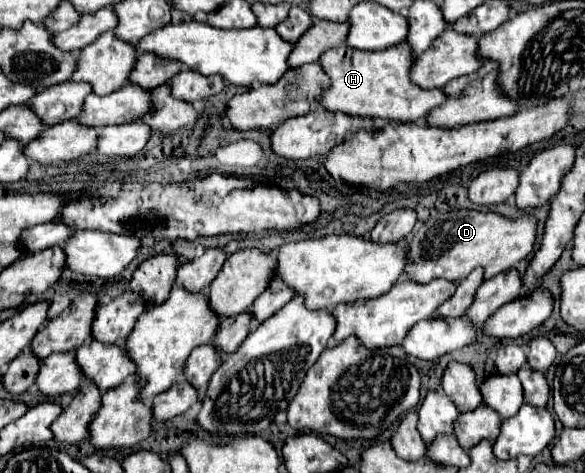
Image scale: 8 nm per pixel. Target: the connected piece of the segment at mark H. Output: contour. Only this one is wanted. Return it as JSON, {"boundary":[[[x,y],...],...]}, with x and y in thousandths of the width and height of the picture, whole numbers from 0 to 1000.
{"boundary":[[[684,89],[680,97],[667,97],[646,110],[598,106],[588,93],[571,97],[547,118],[547,140],[564,165],[564,182],[550,190],[540,224],[561,237],[588,237],[615,249],[711,258],[725,249],[738,228],[752,224],[762,203],[749,186],[725,190],[708,178],[697,161],[704,135],[708,118],[697,89]]]}

